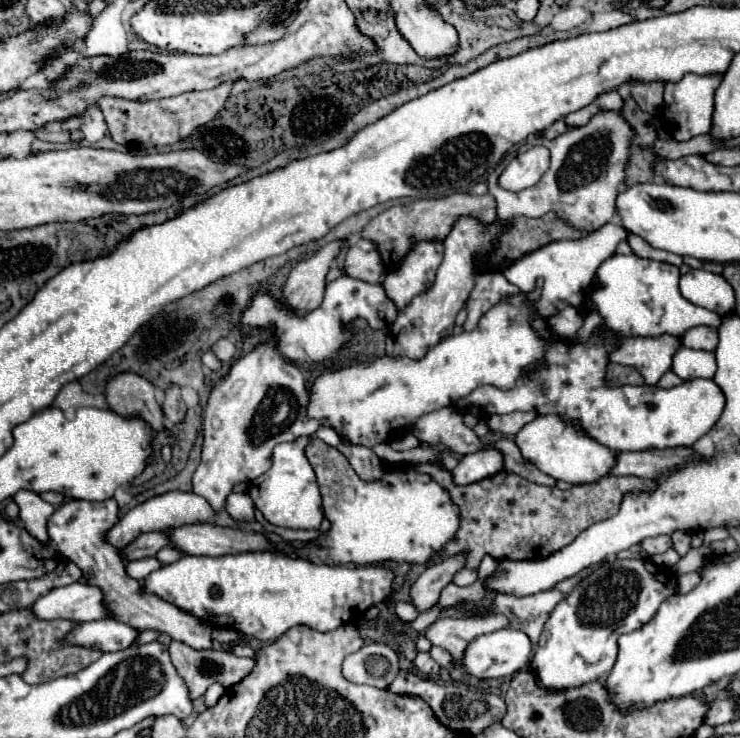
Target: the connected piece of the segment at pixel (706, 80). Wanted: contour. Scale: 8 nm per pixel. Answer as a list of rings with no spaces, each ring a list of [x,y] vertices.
[[[687,74],[679,82],[667,82],[665,84],[665,104],[663,104],[663,118],[667,132],[683,142],[699,134],[707,134],[711,130],[711,116],[713,116],[713,98],[715,90],[721,84],[721,74],[707,74],[707,76],[695,76]]]

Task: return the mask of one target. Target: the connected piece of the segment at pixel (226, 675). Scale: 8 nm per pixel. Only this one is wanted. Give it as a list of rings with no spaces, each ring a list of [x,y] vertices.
[[[171,642],[169,646],[169,654],[171,654],[171,662],[177,670],[177,674],[185,680],[187,688],[189,688],[189,696],[191,700],[201,698],[207,688],[215,682],[219,682],[223,688],[231,688],[235,684],[239,684],[253,668],[255,668],[255,658],[239,658],[233,652],[223,652],[223,650],[193,650],[191,646],[183,644],[183,642]]]

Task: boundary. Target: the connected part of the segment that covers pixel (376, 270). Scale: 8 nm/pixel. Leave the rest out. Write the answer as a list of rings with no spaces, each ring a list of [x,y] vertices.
[[[359,238],[349,246],[345,266],[345,274],[369,284],[381,284],[385,280],[385,264],[377,246],[371,240]]]

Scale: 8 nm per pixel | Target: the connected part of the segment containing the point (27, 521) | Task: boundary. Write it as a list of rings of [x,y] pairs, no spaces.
[[[19,490],[13,500],[19,504],[19,518],[23,522],[23,526],[27,528],[27,532],[31,532],[31,536],[35,536],[37,540],[47,542],[47,530],[45,530],[45,522],[47,518],[55,512],[55,508],[45,502],[37,492],[31,490]]]

